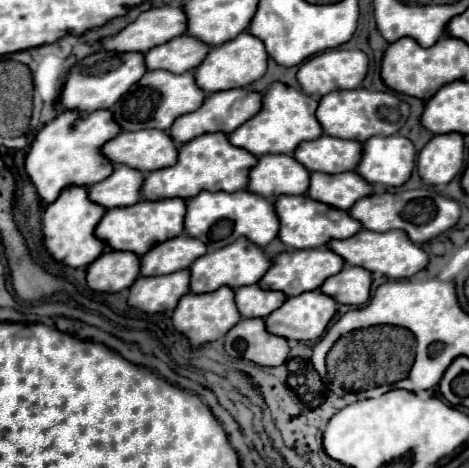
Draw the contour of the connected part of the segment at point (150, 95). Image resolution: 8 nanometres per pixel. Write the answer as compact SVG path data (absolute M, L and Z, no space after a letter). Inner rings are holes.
M147 71L133 87L127 95L123 95L113 107L113 119L115 123L123 129L123 131L139 131L139 129L163 129L167 131L171 127L171 123L185 113L195 111L205 99L205 93L195 85L193 73L169 73L169 71Z

